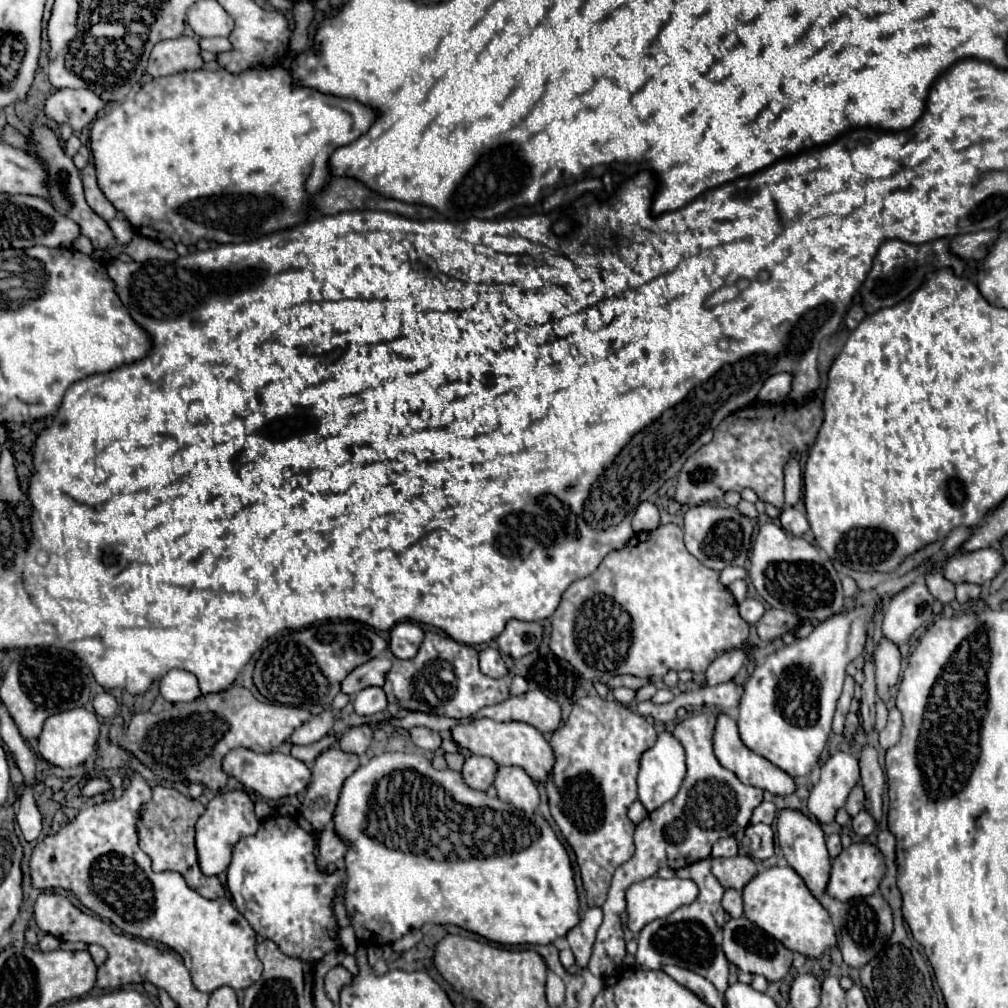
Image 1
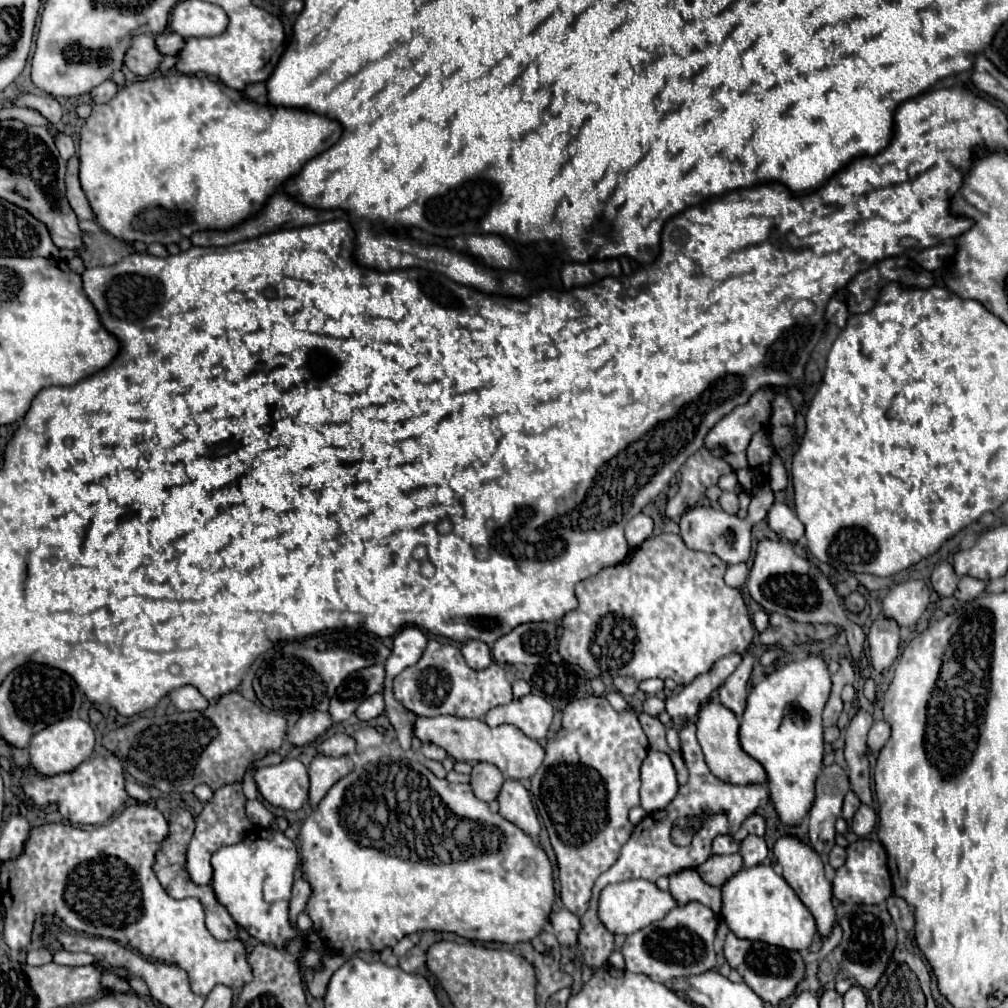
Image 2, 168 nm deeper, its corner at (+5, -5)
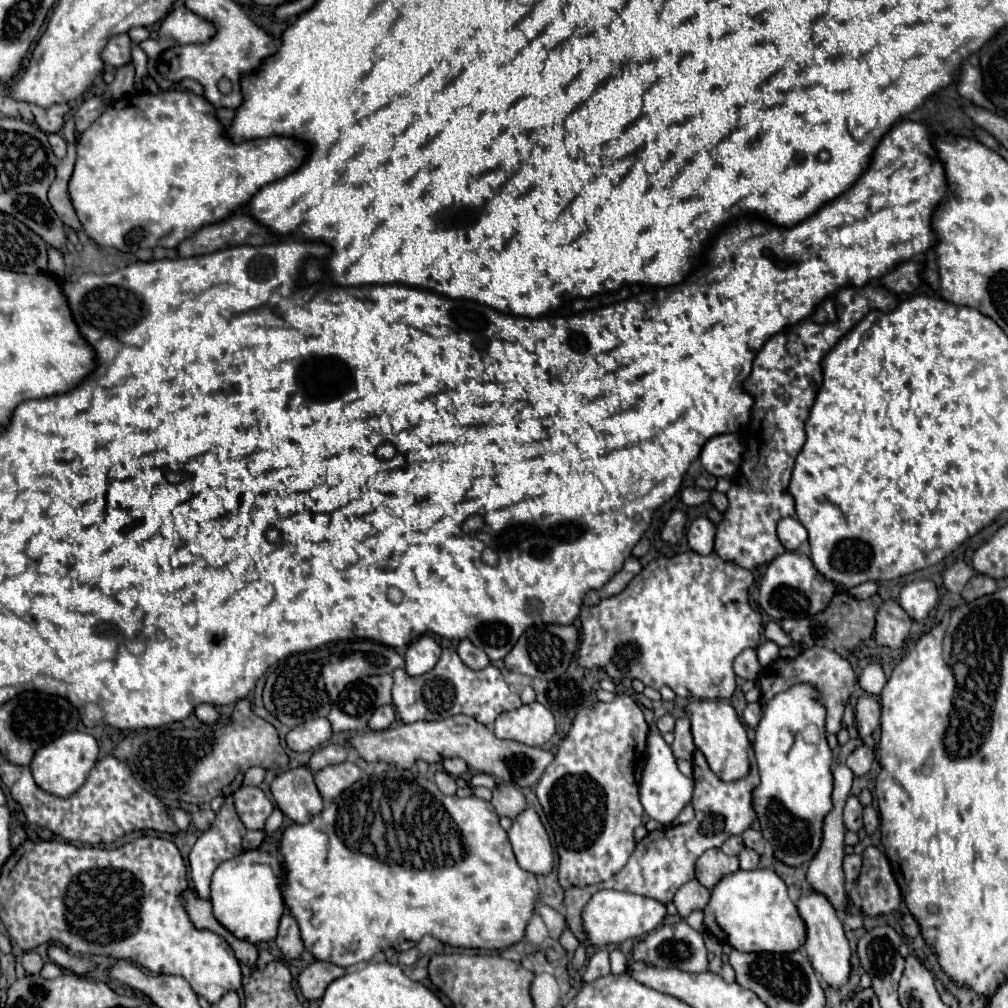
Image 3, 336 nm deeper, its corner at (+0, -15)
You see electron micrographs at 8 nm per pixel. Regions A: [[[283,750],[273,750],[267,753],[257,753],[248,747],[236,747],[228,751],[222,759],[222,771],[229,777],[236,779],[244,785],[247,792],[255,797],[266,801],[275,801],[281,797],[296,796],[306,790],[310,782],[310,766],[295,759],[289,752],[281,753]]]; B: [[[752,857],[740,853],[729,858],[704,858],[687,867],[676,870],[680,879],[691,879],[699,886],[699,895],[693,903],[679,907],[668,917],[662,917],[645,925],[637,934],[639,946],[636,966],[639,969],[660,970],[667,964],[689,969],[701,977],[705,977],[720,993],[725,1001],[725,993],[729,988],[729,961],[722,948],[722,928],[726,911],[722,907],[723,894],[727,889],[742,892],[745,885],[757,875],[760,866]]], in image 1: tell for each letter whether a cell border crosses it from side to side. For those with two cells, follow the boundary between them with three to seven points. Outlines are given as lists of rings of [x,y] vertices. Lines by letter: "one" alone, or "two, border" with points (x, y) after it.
A: one
B: two, border (711, 858), (710, 871), (726, 889)

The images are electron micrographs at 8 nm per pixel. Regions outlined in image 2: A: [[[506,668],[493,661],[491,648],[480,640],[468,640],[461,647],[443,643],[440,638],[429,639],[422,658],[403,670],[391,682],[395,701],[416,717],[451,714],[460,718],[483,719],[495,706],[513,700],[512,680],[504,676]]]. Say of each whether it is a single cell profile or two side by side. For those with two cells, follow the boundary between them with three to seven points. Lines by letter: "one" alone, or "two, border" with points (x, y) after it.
A: two, border (459, 648), (461, 656), (472, 668), (479, 670), (492, 660)

